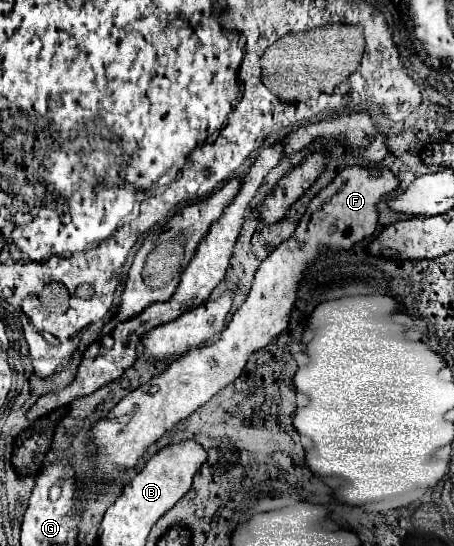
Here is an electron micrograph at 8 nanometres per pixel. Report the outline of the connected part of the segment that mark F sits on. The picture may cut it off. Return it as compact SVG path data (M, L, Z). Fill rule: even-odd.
M353 165L343 169L325 189L321 189L311 199L301 223L297 225L297 231L293 233L293 239L281 243L281 247L273 249L271 255L261 263L245 303L233 313L233 319L221 337L213 345L191 349L189 355L173 361L163 373L151 377L149 383L123 397L105 419L99 419L91 427L89 439L97 447L95 455L91 457L95 469L93 477L103 483L117 481L119 473L123 469L133 469L157 439L171 431L179 421L187 419L217 391L233 383L241 375L249 355L263 349L287 329L289 313L295 305L295 293L303 271L311 261L317 259L319 249L351 249L361 239L373 235L379 217L377 203L383 195L389 195L397 187L399 181L391 169Z

